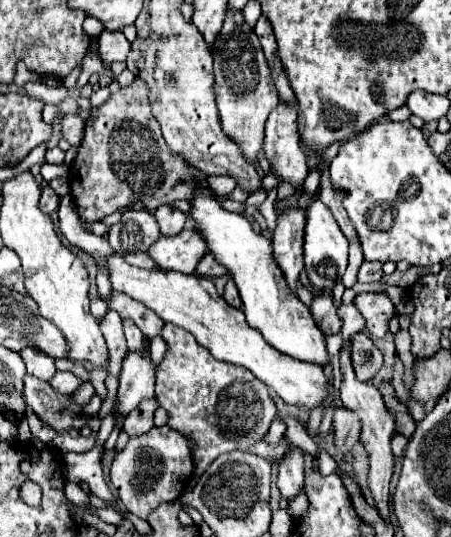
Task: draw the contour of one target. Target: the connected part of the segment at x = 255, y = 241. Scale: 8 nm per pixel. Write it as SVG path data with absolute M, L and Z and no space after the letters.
M191 175L191 181L195 189L193 199L189 201L191 209L187 215L193 219L195 231L207 241L209 253L233 277L243 301L243 313L247 317L247 323L253 329L259 329L265 341L273 345L277 351L301 361L327 367L329 355L325 347L325 337L319 333L309 313L309 307L303 301L299 301L299 297L287 287L285 275L273 259L271 239L257 233L247 221L247 217L225 211L215 191L209 185L203 185L199 177Z

